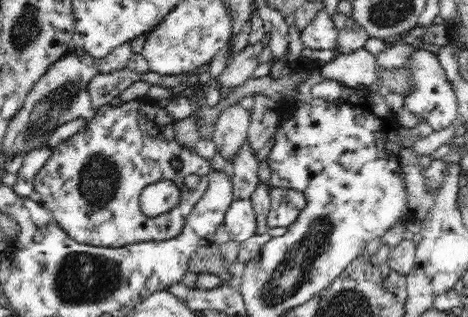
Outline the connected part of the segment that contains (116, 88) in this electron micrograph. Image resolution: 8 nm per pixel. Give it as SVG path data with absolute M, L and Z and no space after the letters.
M128 67L113 71L113 73L99 73L89 84L93 107L98 110L100 106L110 104L114 97L123 93L132 83L140 81L142 75Z

